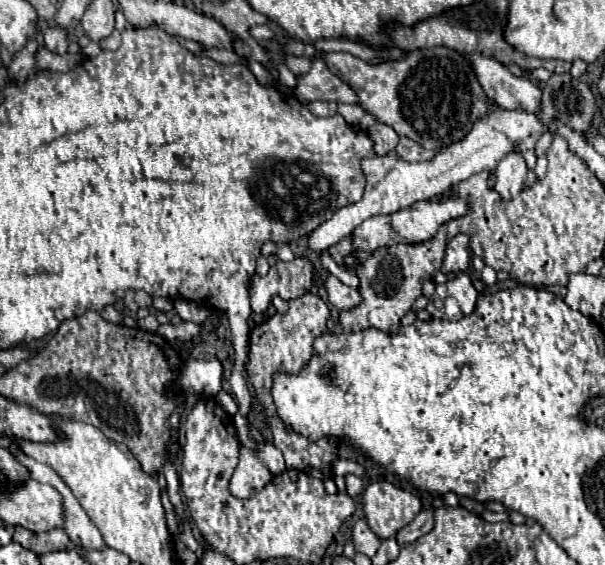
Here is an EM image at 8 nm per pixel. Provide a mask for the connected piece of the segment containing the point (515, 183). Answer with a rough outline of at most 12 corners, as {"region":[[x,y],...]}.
{"region":[[520,153],[506,155],[496,167],[494,189],[502,199],[522,193],[526,163]]}

